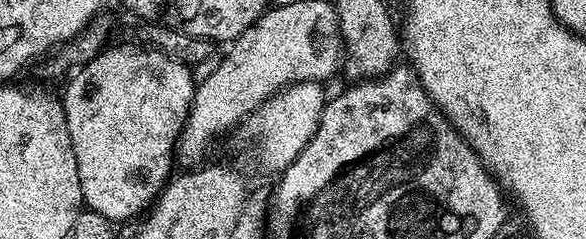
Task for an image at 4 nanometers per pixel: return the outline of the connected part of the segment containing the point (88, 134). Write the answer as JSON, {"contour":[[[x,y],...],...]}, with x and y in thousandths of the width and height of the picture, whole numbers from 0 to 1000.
{"contour":[[[183,197],[147,272],[133,276],[126,293],[128,326],[116,347],[114,377],[104,389],[104,418],[118,582],[125,598],[125,649],[131,665],[131,732],[138,749],[143,862],[157,891],[172,895],[181,925],[201,933],[234,904],[244,870],[249,879],[287,770],[294,736],[292,686],[297,695],[302,674],[305,569],[319,510],[323,448],[316,448],[317,473],[295,464],[295,439],[282,431],[268,372],[258,364],[261,314],[254,314],[251,347],[251,314],[241,322],[230,272],[224,305],[210,297],[203,272],[196,280],[196,264],[183,264],[179,247],[189,230],[203,230],[203,218],[195,197]]]}

